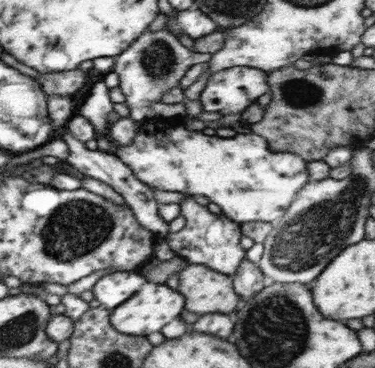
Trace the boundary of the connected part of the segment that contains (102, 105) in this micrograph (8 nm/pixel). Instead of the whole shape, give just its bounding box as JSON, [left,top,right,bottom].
[78,80,113,136]

